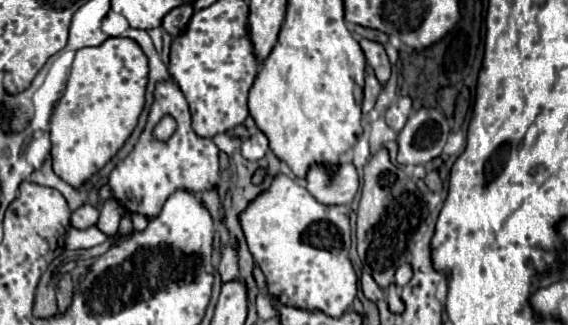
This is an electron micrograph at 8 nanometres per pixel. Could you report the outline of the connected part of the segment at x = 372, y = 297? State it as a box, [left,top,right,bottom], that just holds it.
[361,273,383,301]

